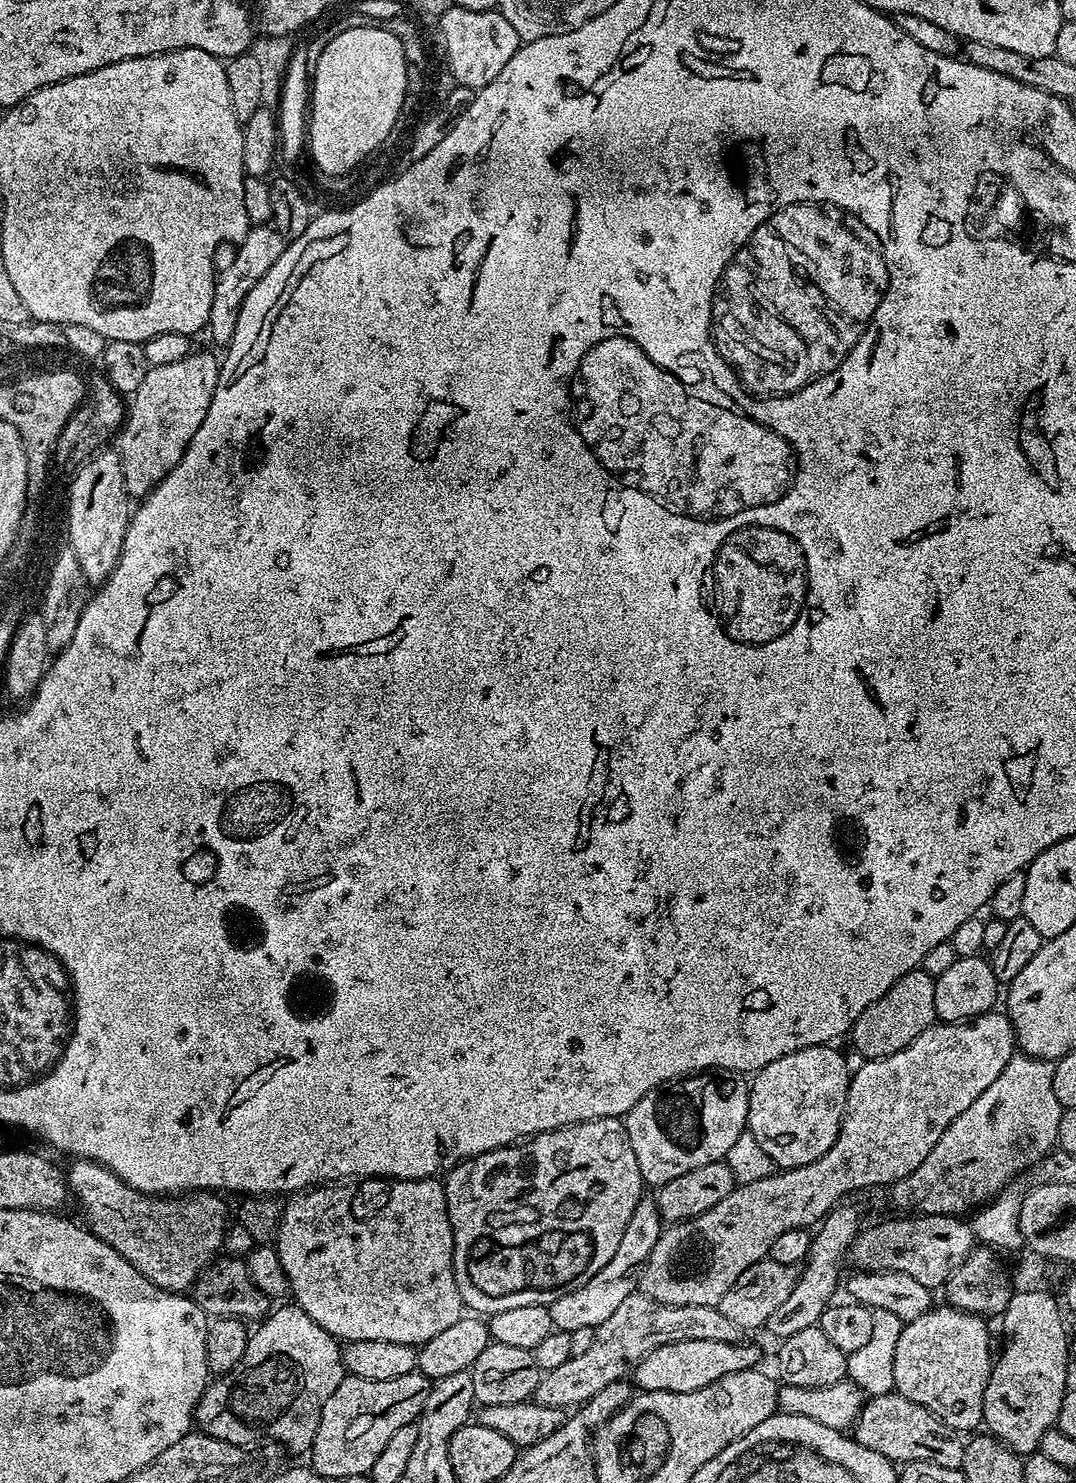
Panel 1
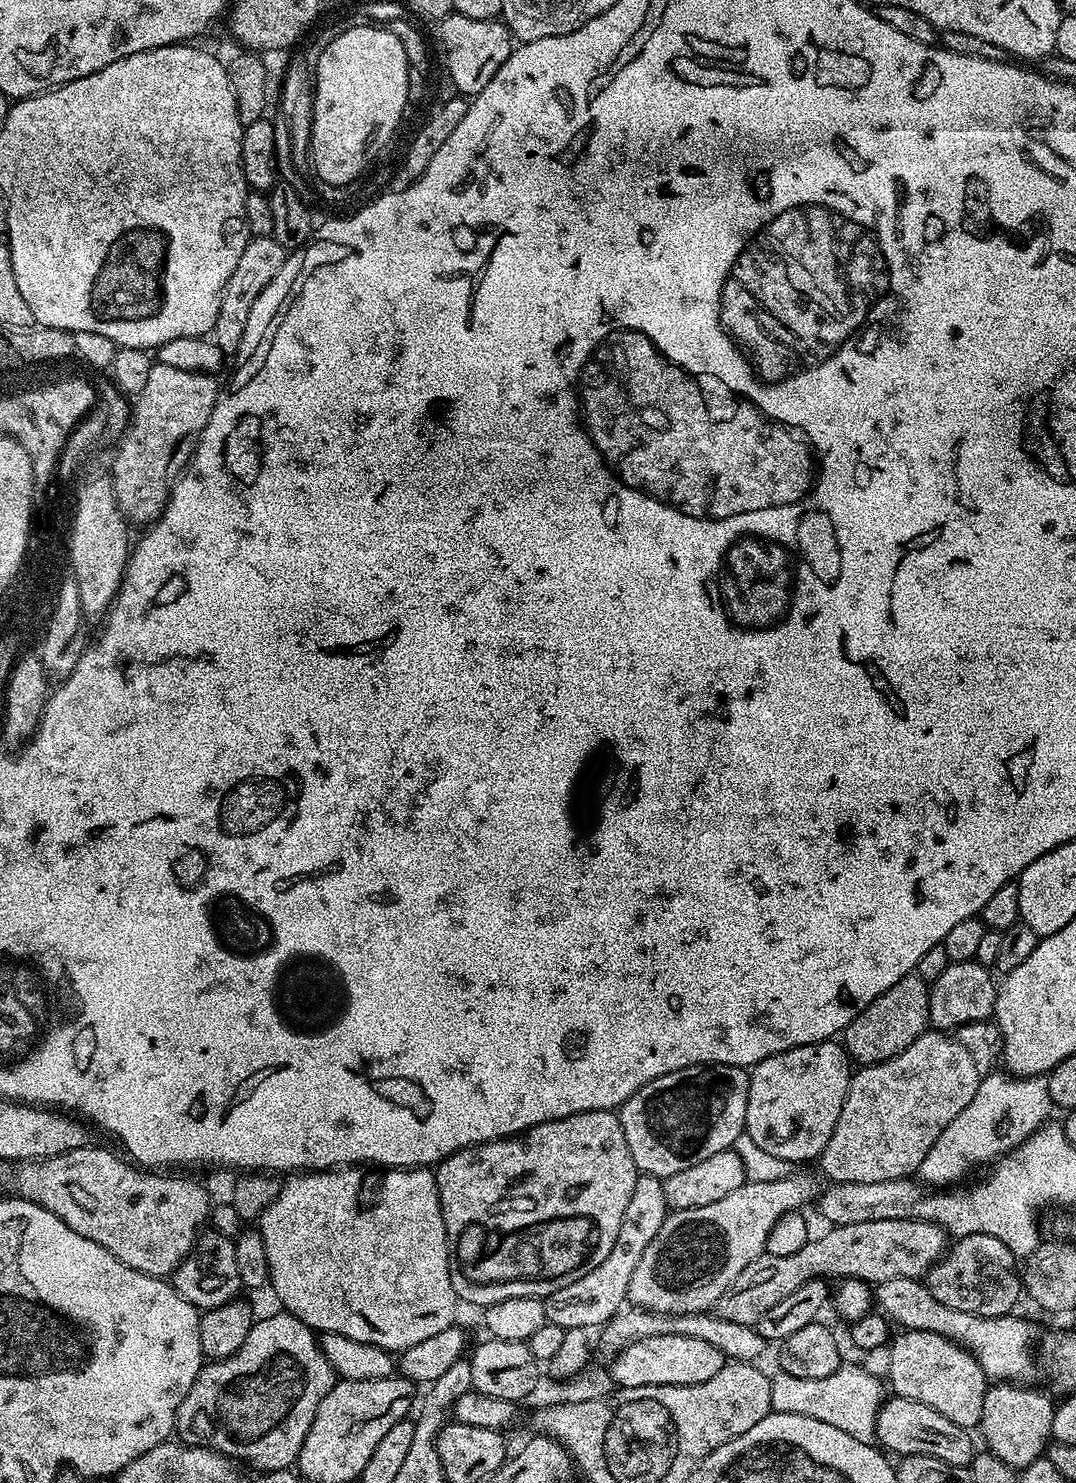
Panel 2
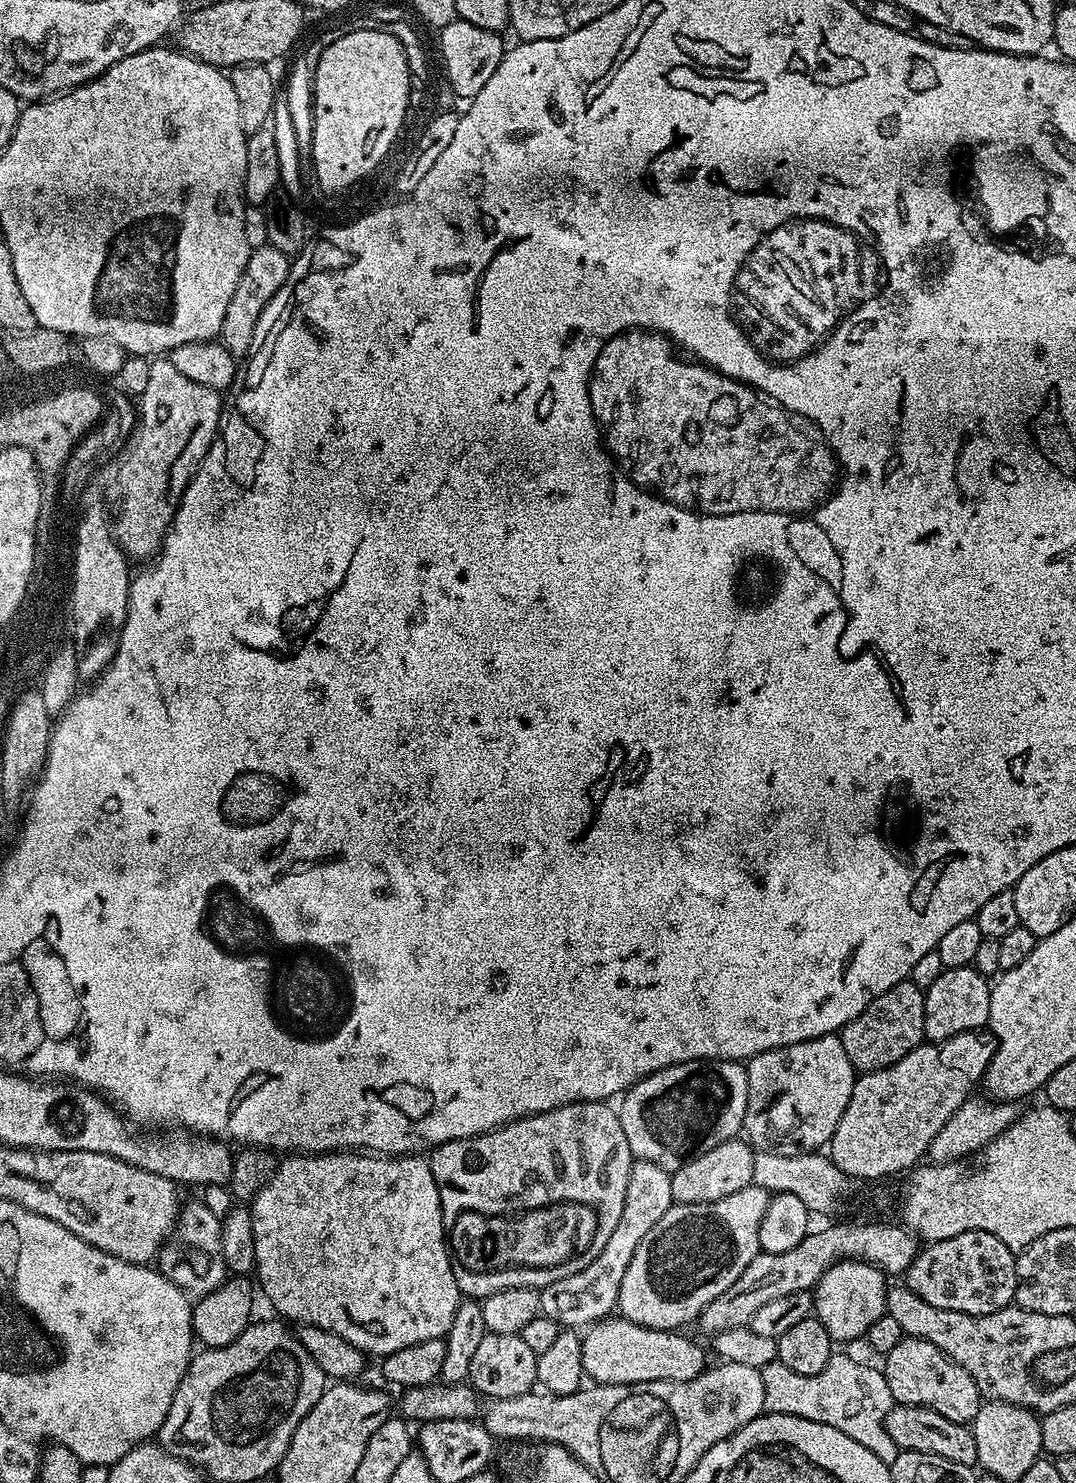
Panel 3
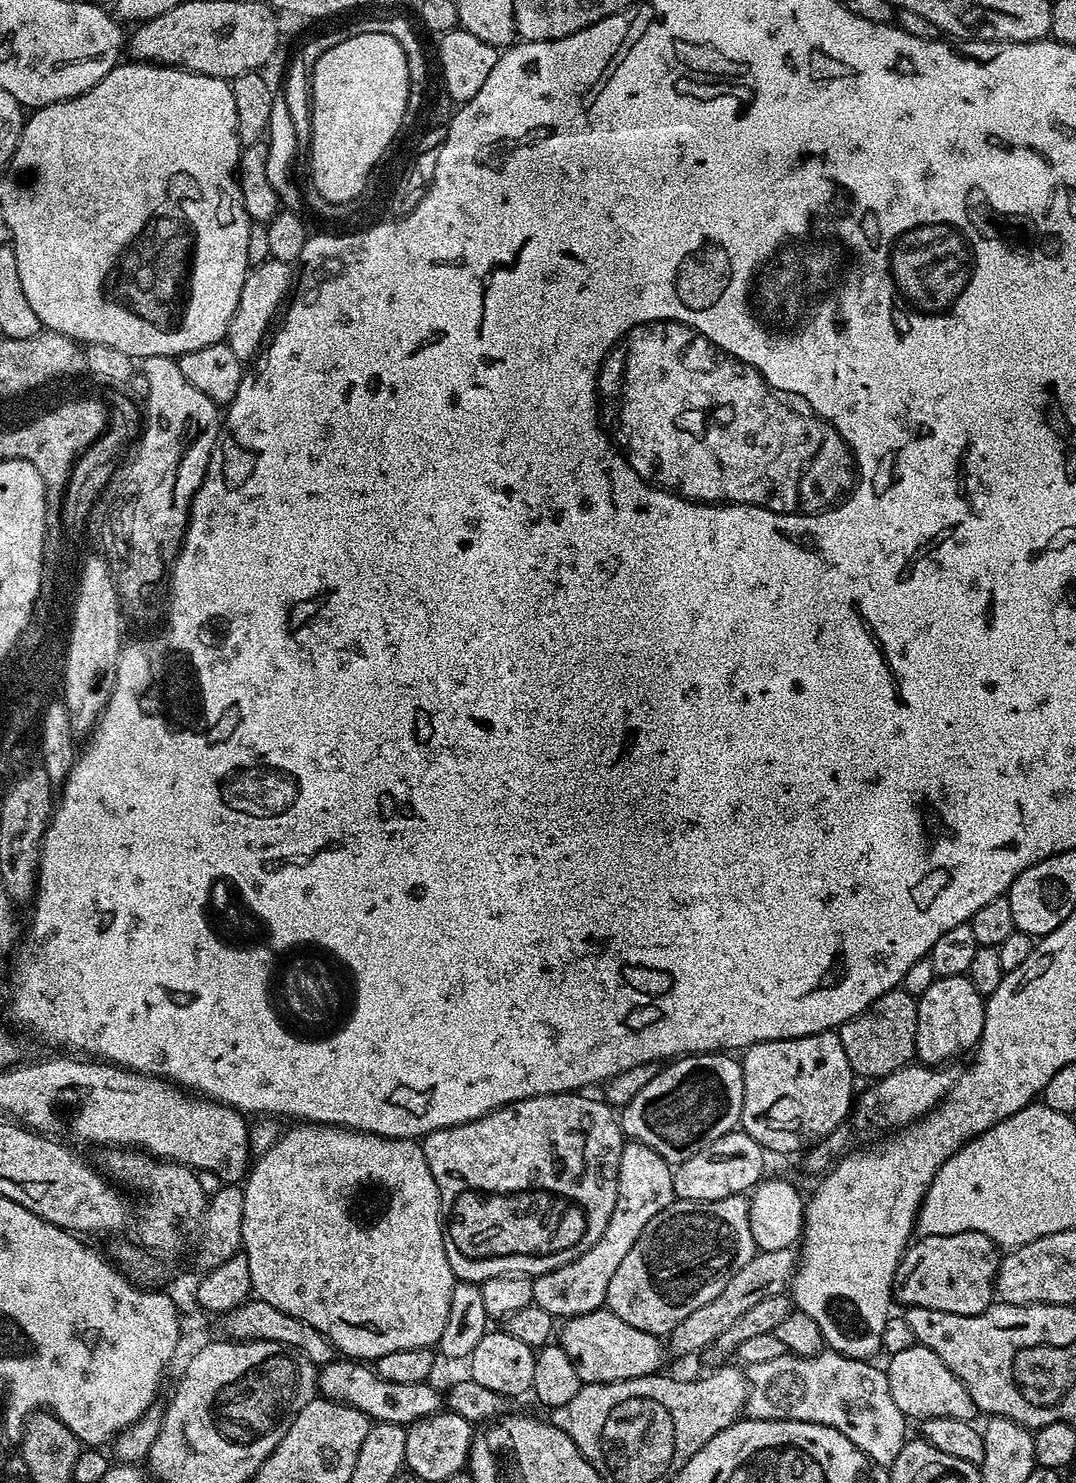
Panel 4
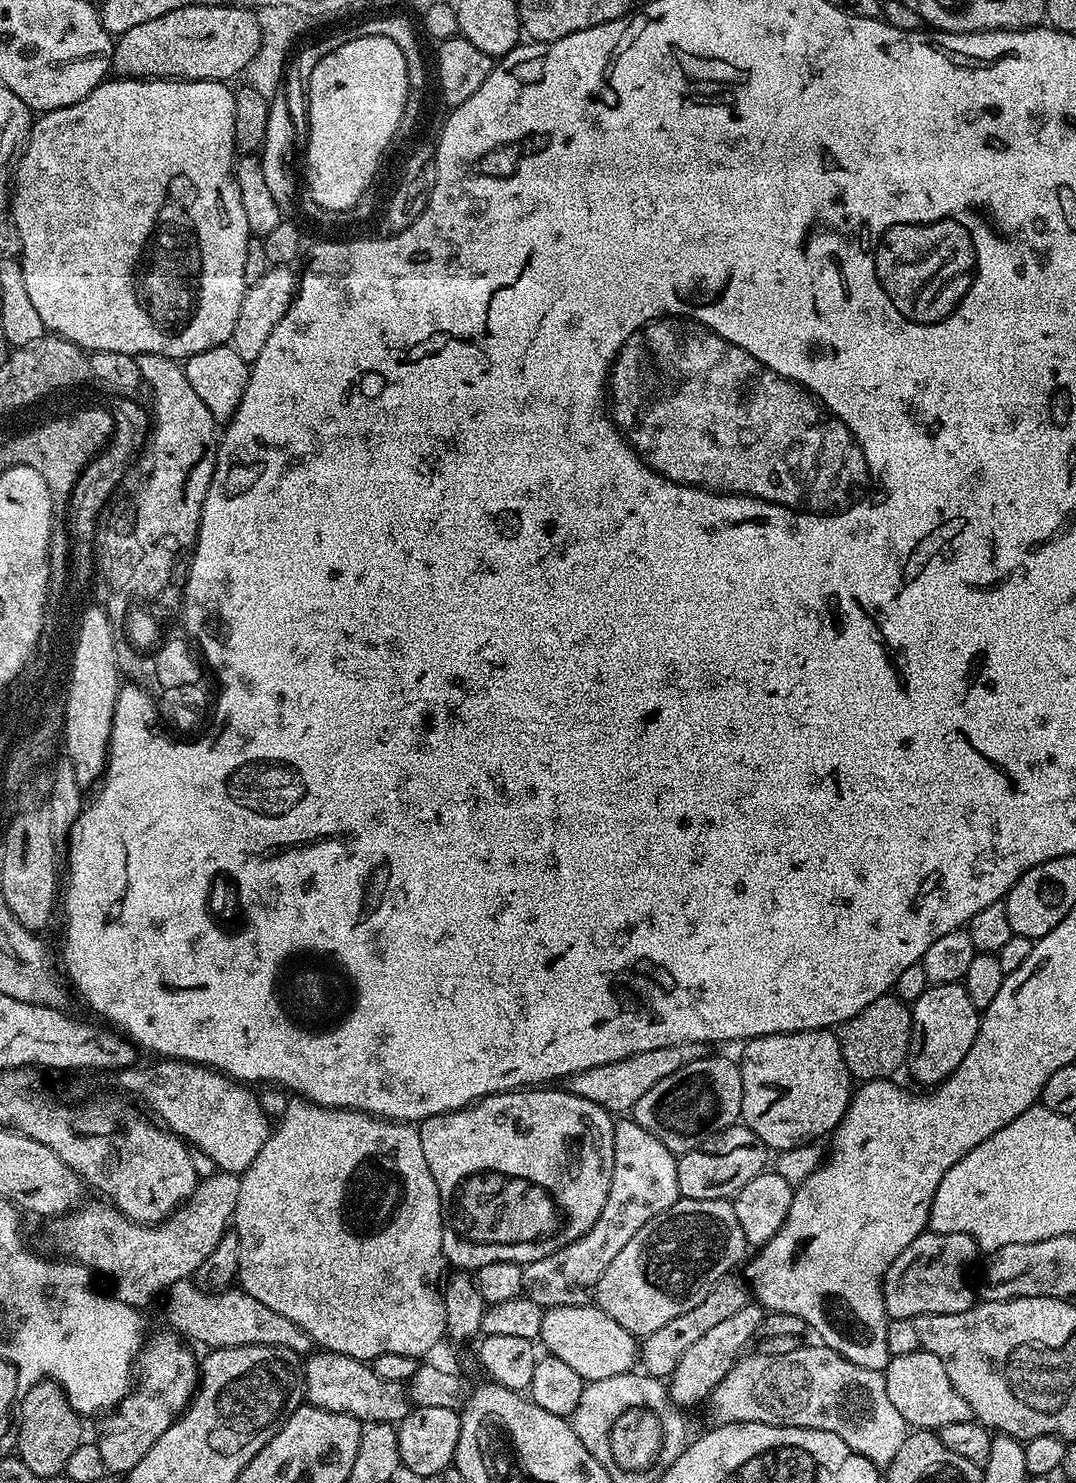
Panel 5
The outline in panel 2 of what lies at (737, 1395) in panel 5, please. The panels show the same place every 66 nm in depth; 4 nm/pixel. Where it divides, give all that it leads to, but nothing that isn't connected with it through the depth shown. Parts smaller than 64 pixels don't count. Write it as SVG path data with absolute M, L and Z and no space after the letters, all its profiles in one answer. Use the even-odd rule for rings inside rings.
M848 1362L841 1363L840 1368L827 1378L798 1378L781 1371L777 1371L775 1375L771 1377L770 1386L773 1412L818 1418L818 1422L826 1422L826 1426L843 1430L850 1434L850 1438L858 1438L858 1442L863 1444L872 1444L876 1440L876 1419L880 1406L886 1399L881 1377L870 1374L859 1363Z

